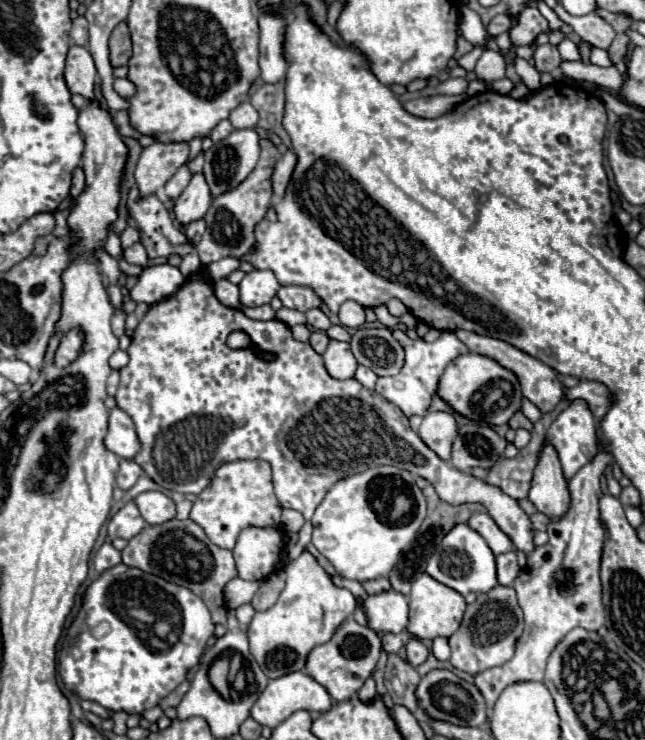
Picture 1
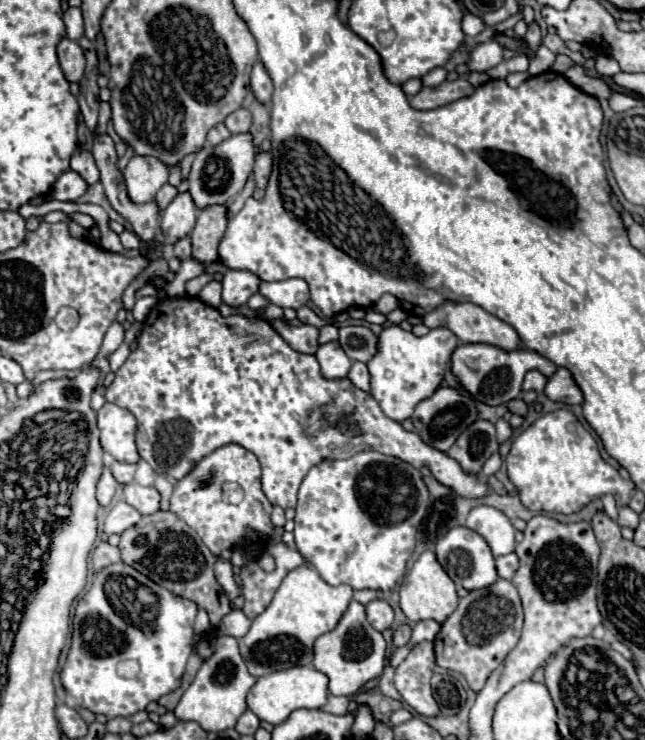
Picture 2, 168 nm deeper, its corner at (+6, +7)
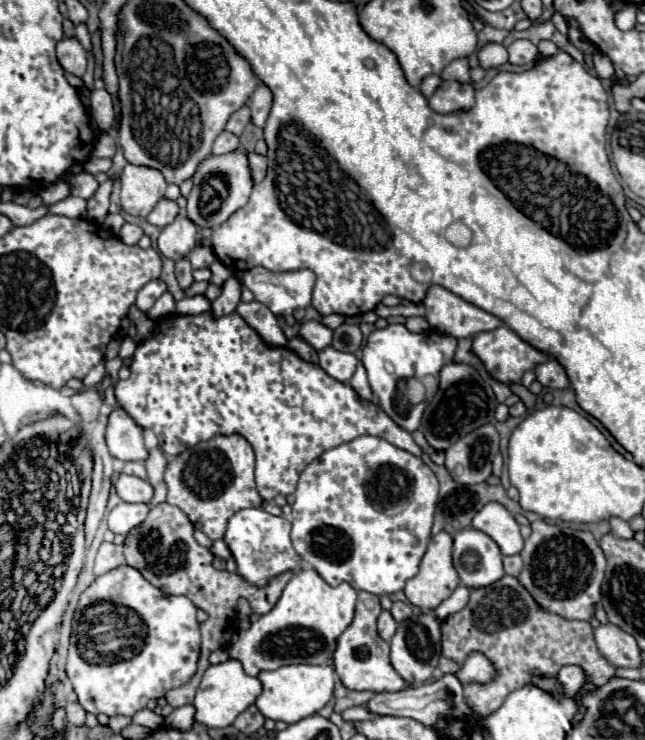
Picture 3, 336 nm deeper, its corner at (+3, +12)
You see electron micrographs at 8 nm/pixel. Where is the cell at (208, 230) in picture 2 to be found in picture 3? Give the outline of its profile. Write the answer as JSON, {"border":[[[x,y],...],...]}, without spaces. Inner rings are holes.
{"border":[[[199,238],[199,240],[197,240],[197,244],[195,244],[195,248],[189,252],[189,260],[191,260],[193,270],[209,268],[209,266],[215,262],[215,254],[213,254],[211,246],[201,244],[201,238]]]}

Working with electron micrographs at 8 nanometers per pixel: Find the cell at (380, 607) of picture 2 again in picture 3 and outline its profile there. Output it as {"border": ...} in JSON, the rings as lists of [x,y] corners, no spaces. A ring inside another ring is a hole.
{"border":[[[383,610],[383,612],[379,614],[379,618],[377,618],[377,632],[379,632],[379,636],[381,636],[383,640],[387,640],[387,642],[395,636],[395,632],[397,632],[397,622],[393,620],[391,612]]]}

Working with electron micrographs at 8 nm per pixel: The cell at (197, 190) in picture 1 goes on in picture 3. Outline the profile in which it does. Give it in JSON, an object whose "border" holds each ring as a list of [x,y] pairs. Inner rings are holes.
{"border":[[[179,214],[167,228],[161,230],[157,238],[157,248],[163,256],[179,260],[191,252],[197,242],[197,226],[187,220],[185,214]]]}

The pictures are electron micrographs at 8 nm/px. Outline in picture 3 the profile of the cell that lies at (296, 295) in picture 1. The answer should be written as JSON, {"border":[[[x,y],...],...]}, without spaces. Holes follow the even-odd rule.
{"border":[[[261,266],[257,268],[251,268],[251,270],[245,270],[243,272],[243,286],[247,286],[253,294],[255,294],[255,300],[269,306],[269,310],[275,314],[275,316],[281,316],[281,314],[291,314],[295,308],[307,308],[311,304],[311,292],[313,292],[313,284],[315,284],[315,274],[311,270],[295,270],[295,272],[271,272],[271,270],[265,270]]]}

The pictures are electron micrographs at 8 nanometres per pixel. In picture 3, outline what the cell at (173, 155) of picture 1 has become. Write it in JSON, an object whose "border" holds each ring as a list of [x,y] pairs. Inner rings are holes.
{"border":[[[127,164],[121,172],[121,206],[127,214],[147,216],[163,198],[167,182],[155,168]]]}

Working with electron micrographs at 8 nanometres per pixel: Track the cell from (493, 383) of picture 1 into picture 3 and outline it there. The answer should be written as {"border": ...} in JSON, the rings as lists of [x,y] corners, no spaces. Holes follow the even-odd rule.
{"border":[[[501,326],[497,330],[491,332],[481,332],[473,338],[473,346],[471,352],[483,362],[485,370],[489,372],[491,378],[495,378],[497,382],[505,382],[505,384],[517,384],[521,382],[521,376],[527,370],[533,370],[535,366],[543,364],[543,360],[547,360],[547,354],[533,348],[531,344],[527,344],[523,338],[519,338],[511,328]]]}

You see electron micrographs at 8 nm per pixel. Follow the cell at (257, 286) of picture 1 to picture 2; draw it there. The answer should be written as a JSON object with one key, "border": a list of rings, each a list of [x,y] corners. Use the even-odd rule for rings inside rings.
{"border":[[[226,271],[222,279],[222,303],[244,305],[254,293],[260,279],[248,271]]]}

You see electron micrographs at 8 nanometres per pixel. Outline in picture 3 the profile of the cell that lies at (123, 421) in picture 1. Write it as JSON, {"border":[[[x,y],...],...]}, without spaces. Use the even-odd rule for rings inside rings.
{"border":[[[115,408],[107,420],[105,440],[111,456],[119,460],[147,460],[147,450],[143,446],[143,430],[135,420],[123,410]]]}

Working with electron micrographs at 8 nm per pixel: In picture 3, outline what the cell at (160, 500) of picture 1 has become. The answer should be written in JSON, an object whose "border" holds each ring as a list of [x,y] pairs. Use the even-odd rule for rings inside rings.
{"border":[[[121,474],[115,482],[115,490],[121,500],[125,502],[143,502],[149,504],[153,498],[153,486],[147,480],[141,480],[137,476]]]}

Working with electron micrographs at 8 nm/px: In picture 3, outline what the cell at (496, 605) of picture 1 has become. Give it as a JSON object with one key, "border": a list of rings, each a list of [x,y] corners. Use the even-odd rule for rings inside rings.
{"border":[[[503,576],[491,586],[471,590],[469,604],[441,624],[443,656],[463,664],[471,652],[481,652],[491,660],[495,674],[489,682],[467,684],[465,702],[481,716],[495,712],[509,692],[531,682],[531,676],[555,678],[565,664],[579,664],[593,684],[603,684],[613,676],[613,666],[599,656],[595,648],[593,628],[589,622],[569,622],[561,616],[543,612],[531,594],[517,582],[515,576]]]}

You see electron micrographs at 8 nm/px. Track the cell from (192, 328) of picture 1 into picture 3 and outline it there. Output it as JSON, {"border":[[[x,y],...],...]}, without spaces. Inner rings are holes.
{"border":[[[211,312],[197,316],[171,314],[157,320],[153,334],[137,346],[129,370],[129,378],[115,384],[115,398],[141,428],[149,428],[157,436],[159,448],[167,458],[175,458],[187,448],[219,434],[241,434],[255,450],[255,482],[267,502],[277,494],[293,494],[307,464],[325,450],[359,436],[377,436],[415,456],[423,456],[411,434],[403,432],[377,404],[355,396],[349,384],[327,376],[319,364],[303,360],[293,350],[269,346],[237,312],[221,318],[215,318]]]}

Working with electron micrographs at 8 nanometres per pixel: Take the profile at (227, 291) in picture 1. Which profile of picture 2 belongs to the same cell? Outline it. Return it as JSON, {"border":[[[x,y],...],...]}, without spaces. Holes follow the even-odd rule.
{"border":[[[210,281],[208,285],[202,287],[198,299],[210,307],[218,307],[222,303],[222,285],[218,281]]]}

